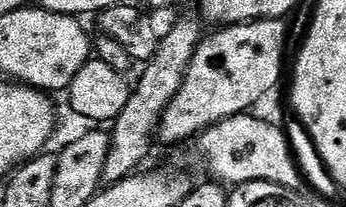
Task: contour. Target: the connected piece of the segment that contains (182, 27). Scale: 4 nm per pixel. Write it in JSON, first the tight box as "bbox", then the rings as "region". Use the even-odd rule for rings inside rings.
{"bbox":[103,19,205,184],"region":[[[198,19],[179,20],[159,41],[159,49],[152,60],[146,61],[143,73],[139,81],[134,81],[129,102],[125,102],[125,110],[113,121],[110,129],[111,145],[109,154],[105,158],[105,170],[103,171],[103,184],[116,184],[132,175],[135,168],[151,152],[151,140],[156,139],[159,123],[177,90],[181,90],[181,82],[187,73],[189,62],[197,50],[199,41],[205,35],[205,28]]]}

